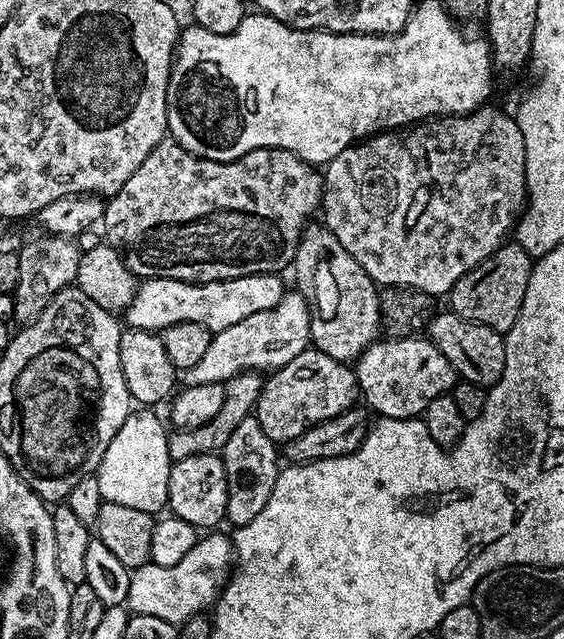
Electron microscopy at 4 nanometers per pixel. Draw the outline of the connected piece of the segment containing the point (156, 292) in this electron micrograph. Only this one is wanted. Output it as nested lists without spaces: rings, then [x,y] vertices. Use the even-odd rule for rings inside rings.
[[[254,274],[237,276],[216,282],[182,282],[172,278],[149,278],[138,283],[135,299],[128,304],[126,325],[133,330],[162,332],[167,326],[178,322],[201,324],[212,332],[230,328],[256,312],[265,312],[282,300],[285,293],[279,274]]]

